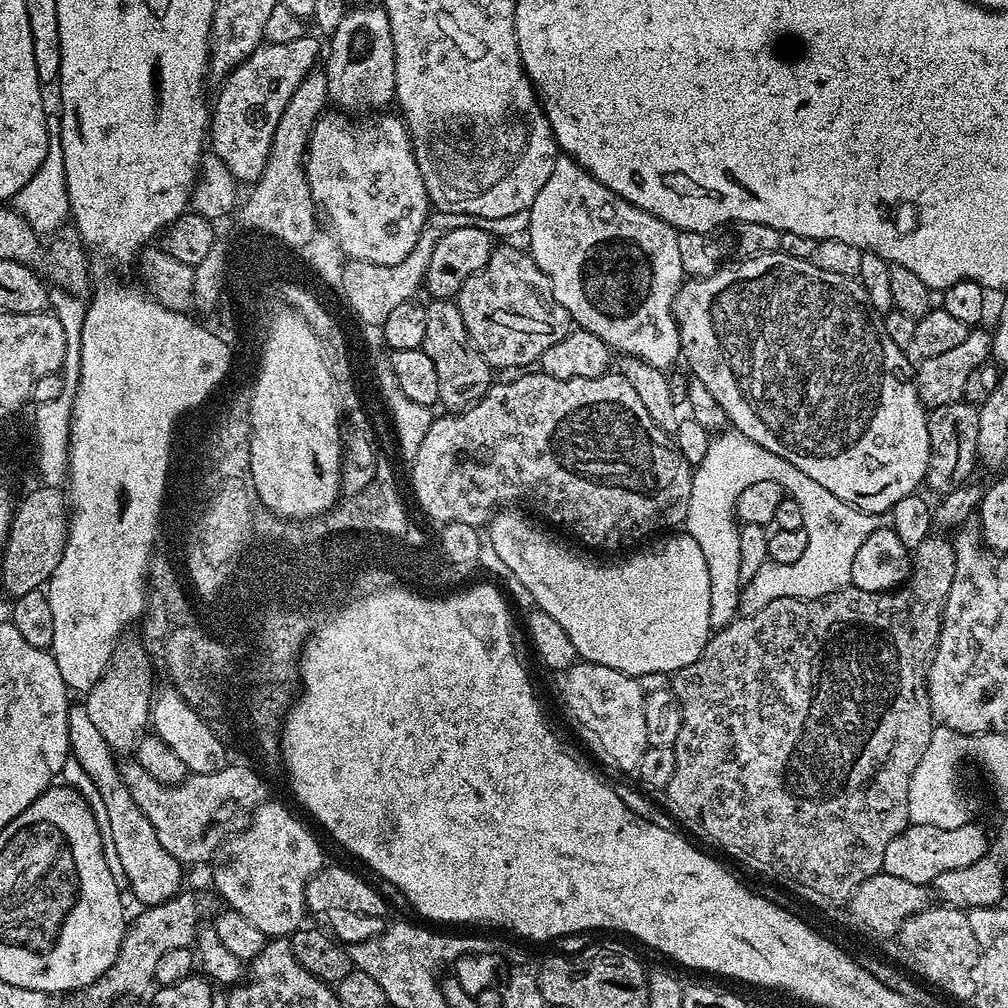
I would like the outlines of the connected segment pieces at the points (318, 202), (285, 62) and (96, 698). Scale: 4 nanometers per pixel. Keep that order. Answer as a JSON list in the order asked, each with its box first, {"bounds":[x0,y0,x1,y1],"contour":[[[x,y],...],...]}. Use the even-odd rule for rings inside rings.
[{"bounds":[304,110,430,264],"contour":[[[331,110],[325,111],[323,115],[321,115],[320,119],[317,120],[316,125],[312,127],[312,137],[308,140],[308,143],[306,145],[306,159],[304,161],[304,176],[306,179],[308,179],[308,193],[312,196],[312,203],[313,205],[318,206],[318,212],[319,215],[322,217],[324,215],[324,220],[326,223],[328,223],[327,230],[331,237],[334,238],[336,246],[340,247],[344,253],[346,253],[348,260],[364,260],[367,263],[378,263],[378,264],[398,264],[402,262],[404,258],[408,254],[412,252],[412,247],[416,243],[416,241],[419,238],[420,231],[422,230],[423,226],[427,221],[429,220],[430,215],[430,201],[428,198],[428,191],[426,190],[426,182],[422,178],[422,170],[418,170],[418,162],[414,158],[414,150],[412,149],[412,135],[408,132],[408,125],[404,123],[403,119],[399,115],[396,116],[384,116],[388,114],[372,114],[369,116],[372,116],[369,118],[369,120],[343,120],[340,116],[335,116],[334,113],[331,112]]]},{"bounds":[210,34,322,182],"contour":[[[312,34],[294,38],[294,42],[278,42],[277,44],[264,42],[260,47],[255,48],[241,64],[237,64],[227,76],[223,77],[221,84],[224,85],[221,86],[220,93],[216,96],[216,104],[214,100],[210,108],[210,148],[226,164],[235,181],[255,182],[259,180],[264,172],[264,163],[268,160],[268,150],[272,146],[268,140],[268,128],[272,128],[272,124],[268,124],[268,116],[264,116],[268,108],[264,108],[260,100],[284,100],[289,103],[294,90],[298,90],[298,86],[308,77],[309,72],[317,67],[316,59],[319,56],[321,59],[322,48],[320,52],[320,44],[312,37]]]},{"bounds":[83,657,150,754],"contour":[[[119,657],[109,665],[108,671],[101,676],[99,682],[88,689],[86,699],[83,701],[90,719],[98,724],[102,738],[106,738],[108,745],[118,754],[135,753],[137,744],[150,728],[150,700],[144,696],[140,674],[133,665],[135,666],[135,663],[131,657],[129,659]]]}]

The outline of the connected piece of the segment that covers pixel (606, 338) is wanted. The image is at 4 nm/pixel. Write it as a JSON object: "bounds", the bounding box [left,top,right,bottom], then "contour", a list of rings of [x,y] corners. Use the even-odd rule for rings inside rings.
{"bounds":[542,154,686,370],"contour":[[[567,154],[557,155],[554,162],[554,170],[550,178],[546,178],[546,186],[542,193],[542,205],[544,204],[544,260],[542,256],[542,267],[548,276],[548,287],[552,290],[552,298],[560,305],[565,313],[572,315],[573,325],[579,326],[583,331],[598,334],[602,342],[606,342],[608,347],[617,353],[625,356],[637,356],[642,362],[648,363],[652,368],[668,370],[677,359],[681,359],[680,332],[676,328],[676,315],[672,312],[672,307],[676,301],[676,295],[680,285],[684,283],[686,277],[682,270],[682,257],[678,254],[677,229],[671,228],[662,218],[654,214],[644,212],[641,208],[635,208],[630,202],[617,196],[615,192],[593,178],[588,169],[582,167],[577,160],[572,159]]]}

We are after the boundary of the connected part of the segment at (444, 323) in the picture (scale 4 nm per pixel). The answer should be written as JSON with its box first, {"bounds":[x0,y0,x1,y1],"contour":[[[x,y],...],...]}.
{"bounds":[423,299,494,410],"contour":[[[429,299],[426,304],[426,338],[423,346],[426,358],[434,362],[438,370],[438,394],[440,395],[439,403],[445,404],[448,410],[463,410],[476,403],[488,393],[488,389],[494,383],[494,369],[492,365],[486,362],[486,358],[480,353],[475,342],[470,338],[466,330],[466,322],[462,322],[462,310],[458,310],[455,299],[438,300]]]}

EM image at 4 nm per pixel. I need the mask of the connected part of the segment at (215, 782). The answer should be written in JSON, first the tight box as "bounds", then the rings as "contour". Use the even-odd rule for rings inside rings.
{"bounds":[119,758,269,866],"contour":[[[132,758],[121,759],[119,766],[122,782],[126,782],[126,790],[130,790],[134,802],[138,802],[138,810],[142,810],[146,818],[150,818],[150,826],[154,826],[158,834],[158,842],[162,842],[166,854],[170,854],[182,866],[204,864],[216,851],[219,853],[225,841],[235,836],[236,833],[243,832],[248,827],[248,823],[252,821],[252,815],[260,809],[261,804],[269,799],[268,788],[264,785],[262,778],[264,776],[256,768],[257,773],[244,764],[228,762],[217,772],[190,774],[180,784],[158,782],[158,778],[152,778],[150,774],[146,774],[146,770],[142,770],[142,766]]]}

